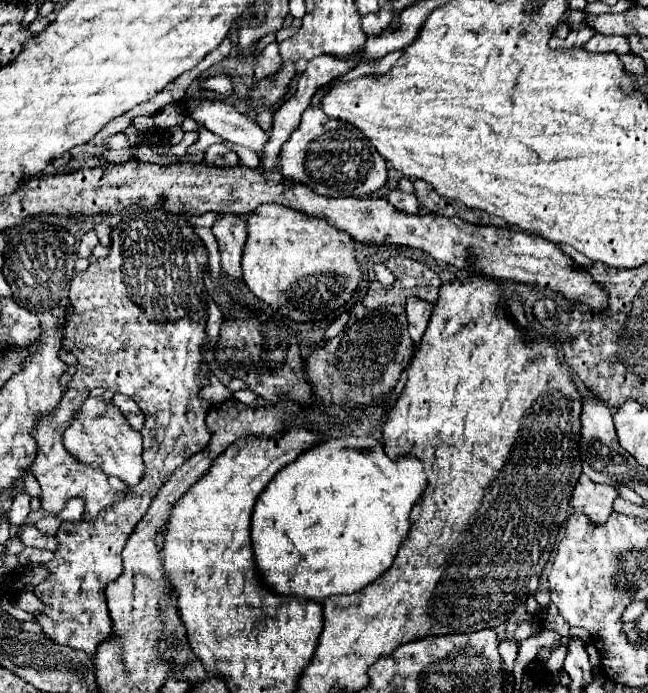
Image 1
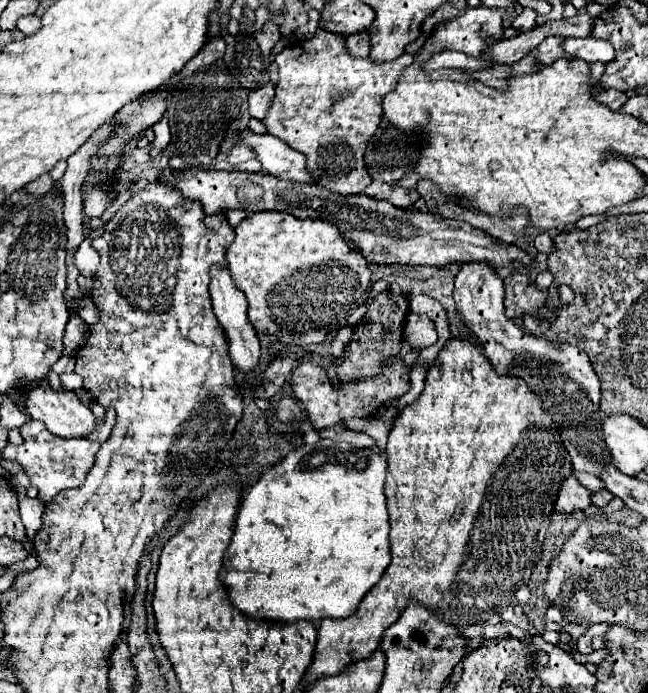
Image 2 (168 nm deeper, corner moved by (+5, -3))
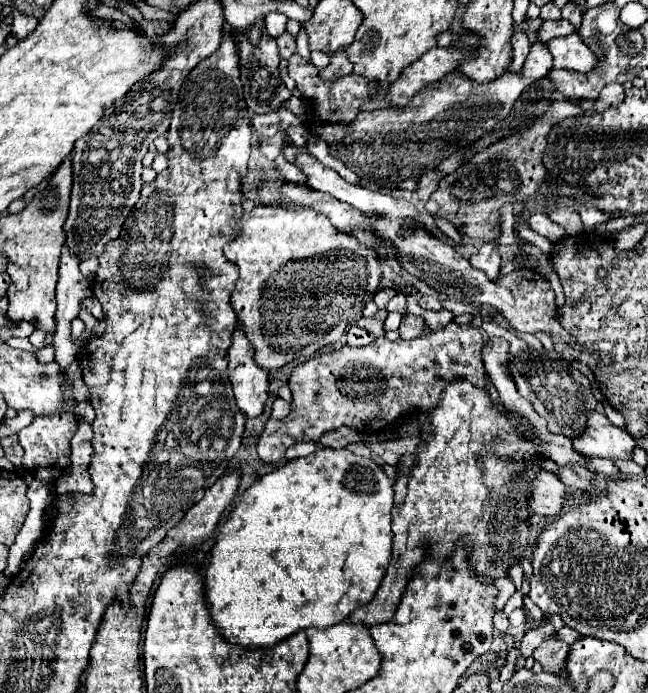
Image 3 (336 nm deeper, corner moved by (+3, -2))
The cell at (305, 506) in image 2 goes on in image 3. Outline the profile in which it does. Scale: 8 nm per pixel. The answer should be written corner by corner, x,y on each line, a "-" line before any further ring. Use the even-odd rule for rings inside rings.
318,449
308,457
294,459
290,463
286,463
284,467
278,467
276,471
270,471
264,477
260,477
254,485
250,485
244,491
244,495
240,497
240,501
228,515
226,523
222,525
218,539
210,551
210,561
208,561
208,567
204,573
204,585
206,585
204,597
206,597
210,619
212,619
212,625
216,627
216,631
230,643
236,643
244,649
274,647
276,643
284,641
286,637
294,635
296,631
304,631
308,627
328,629
328,627
348,619
350,613
356,611
358,607
370,603
382,577
386,575
390,555
392,555
392,529
390,529
390,525
392,525
390,511
392,511
392,503
394,503
392,499
394,499
394,491
392,491
388,477
382,471
382,467
378,467
372,459
354,455
348,449

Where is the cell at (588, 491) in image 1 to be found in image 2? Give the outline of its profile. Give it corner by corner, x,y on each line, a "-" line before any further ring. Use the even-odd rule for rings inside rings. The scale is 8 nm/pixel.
570,476
563,481
555,502
554,511
561,514
574,514
576,510
584,512
592,506
592,492

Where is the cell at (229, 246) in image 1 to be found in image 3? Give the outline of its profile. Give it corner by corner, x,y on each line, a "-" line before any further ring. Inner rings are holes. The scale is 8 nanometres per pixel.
236,327
232,335
232,347
228,351
228,377
234,389
236,405
244,417
258,417
268,399
268,373
256,367
254,349
248,343
244,331

